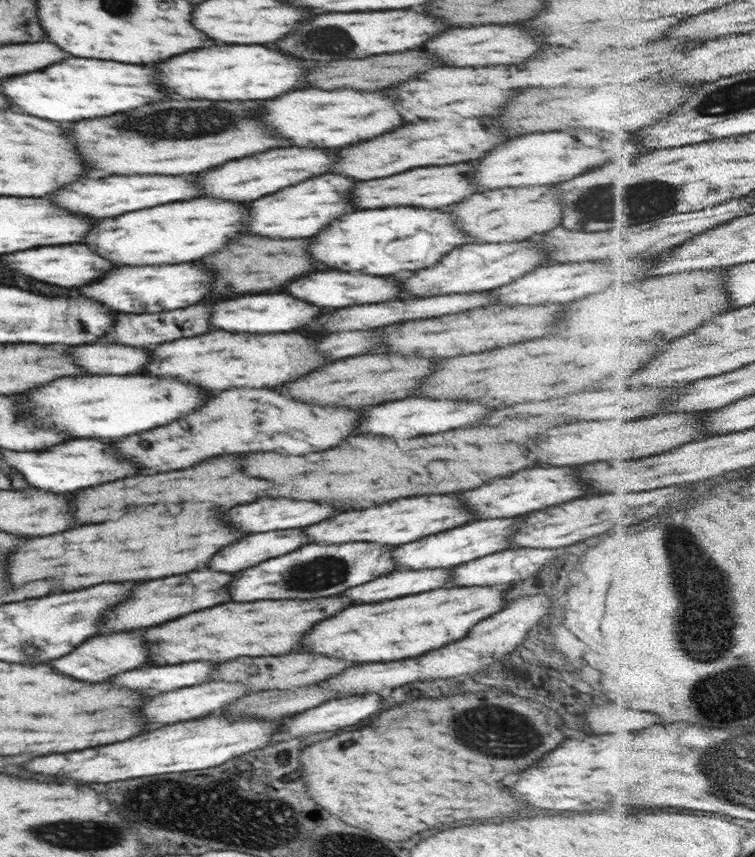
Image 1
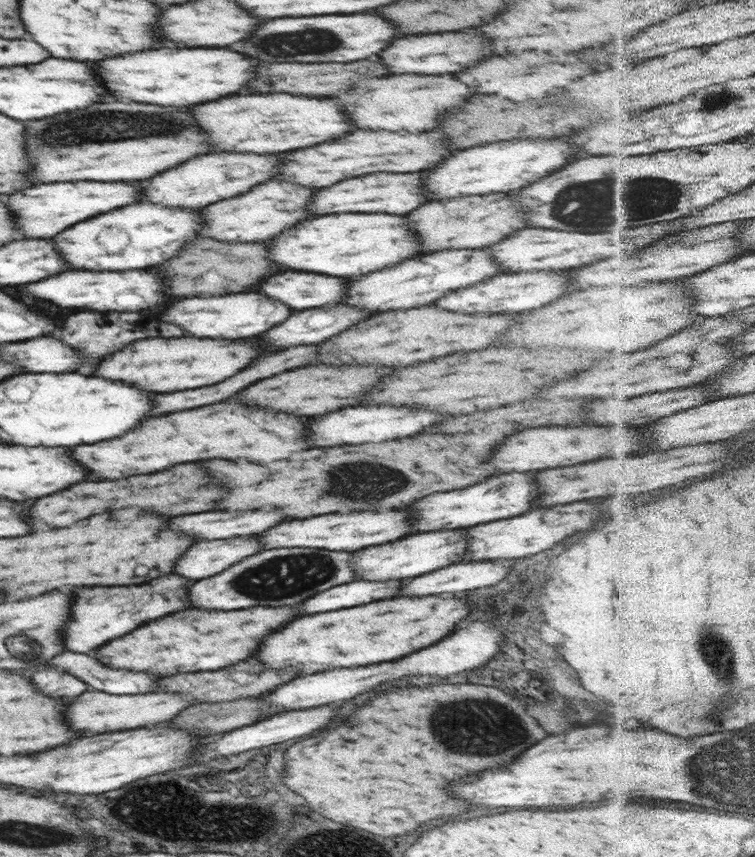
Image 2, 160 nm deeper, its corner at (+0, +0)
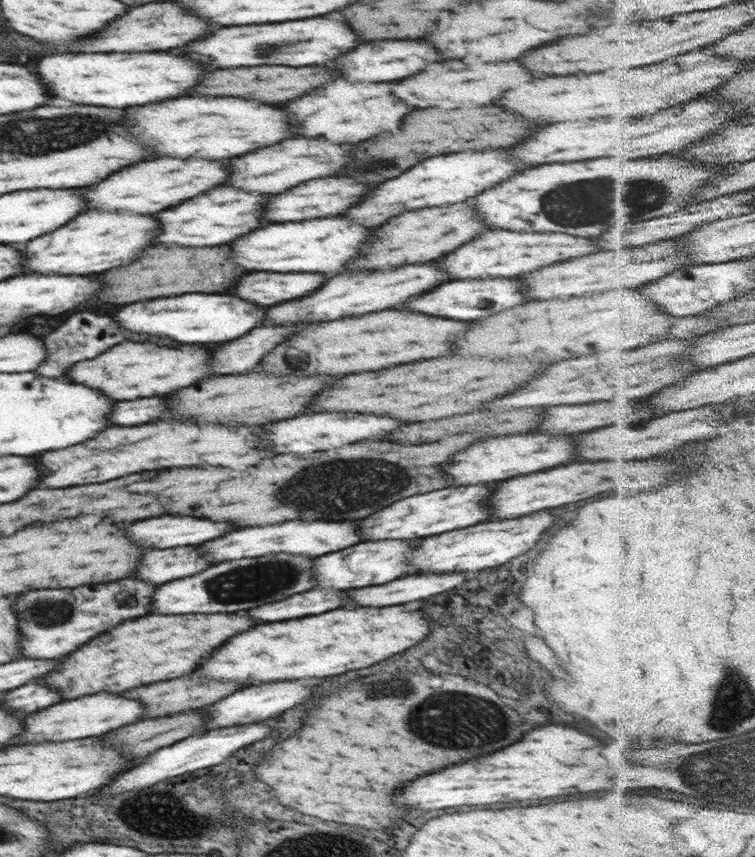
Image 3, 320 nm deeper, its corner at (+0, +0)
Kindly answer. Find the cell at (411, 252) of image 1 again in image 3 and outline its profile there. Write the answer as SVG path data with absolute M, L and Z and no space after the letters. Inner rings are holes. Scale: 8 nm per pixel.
M346 218L270 224L230 242L230 258L236 266L254 272L340 272L356 258L360 244L370 240L370 232L352 222L348 226Z

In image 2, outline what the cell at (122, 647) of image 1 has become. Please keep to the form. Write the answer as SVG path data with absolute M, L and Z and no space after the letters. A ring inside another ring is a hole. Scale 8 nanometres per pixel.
M44 668L32 676L32 682L40 694L52 696L52 698L74 698L84 692L84 682L64 674L56 668Z

